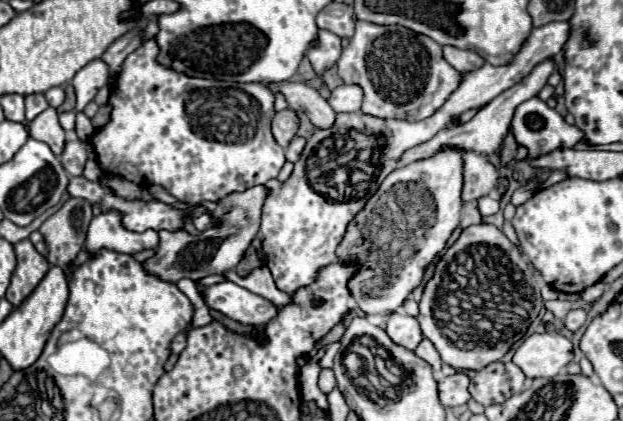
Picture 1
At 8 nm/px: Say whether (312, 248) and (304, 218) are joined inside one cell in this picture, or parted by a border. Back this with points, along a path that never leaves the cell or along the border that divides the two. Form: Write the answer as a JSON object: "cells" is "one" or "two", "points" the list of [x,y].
{"cells":"one","points":[[321,223]]}

